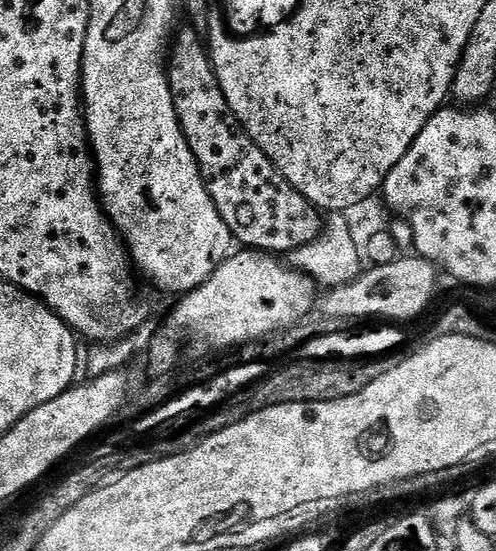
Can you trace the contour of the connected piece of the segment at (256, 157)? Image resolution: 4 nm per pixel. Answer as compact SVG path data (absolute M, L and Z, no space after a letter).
M185 25L180 31L181 28L172 40L171 54L167 59L169 88L173 94L175 113L179 117L183 137L187 137L187 145L193 150L199 173L207 185L207 193L211 193L211 201L215 201L215 209L219 209L219 217L223 217L227 229L231 229L234 240L242 248L258 253L290 253L311 245L322 235L322 212L311 201L307 201L303 193L295 190L291 181L287 181L287 177L283 177L280 169L273 164L271 157L267 157L267 153L259 149L256 141L238 123L217 80L213 60L209 58L209 48L202 32L194 29L192 25Z

